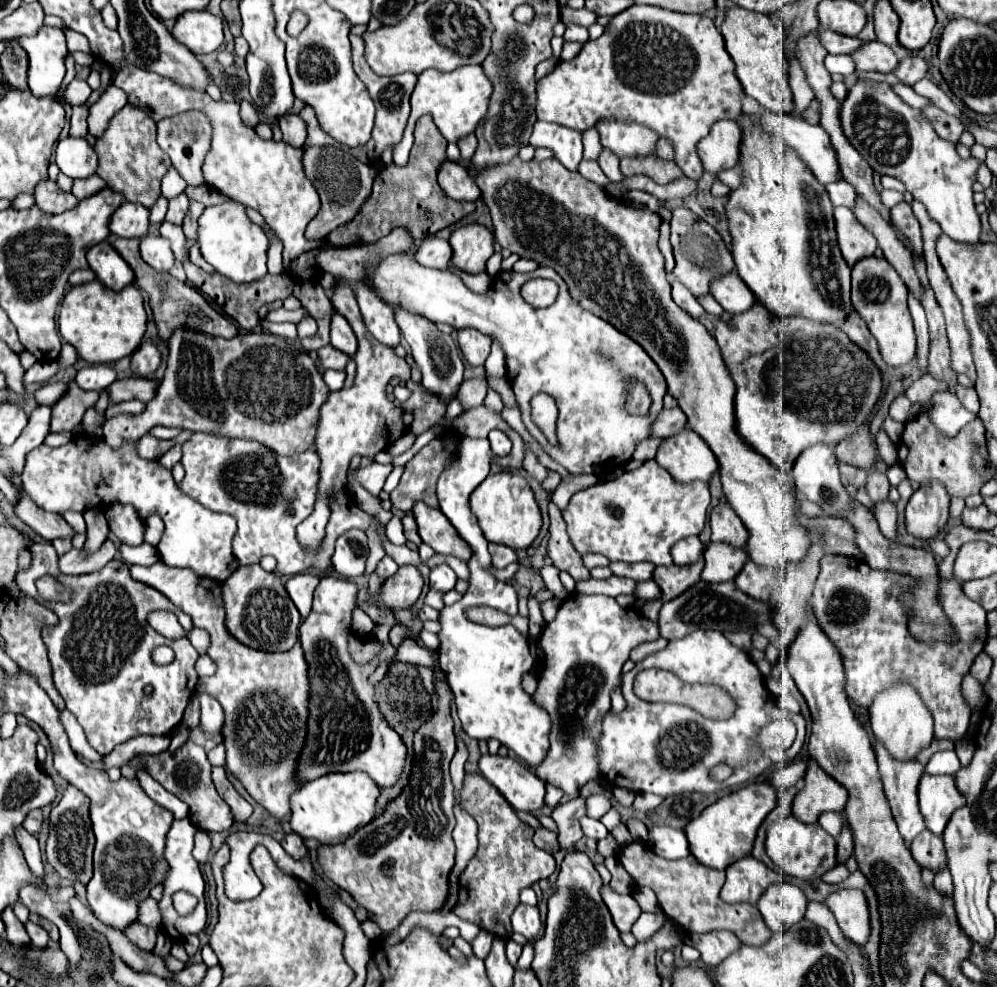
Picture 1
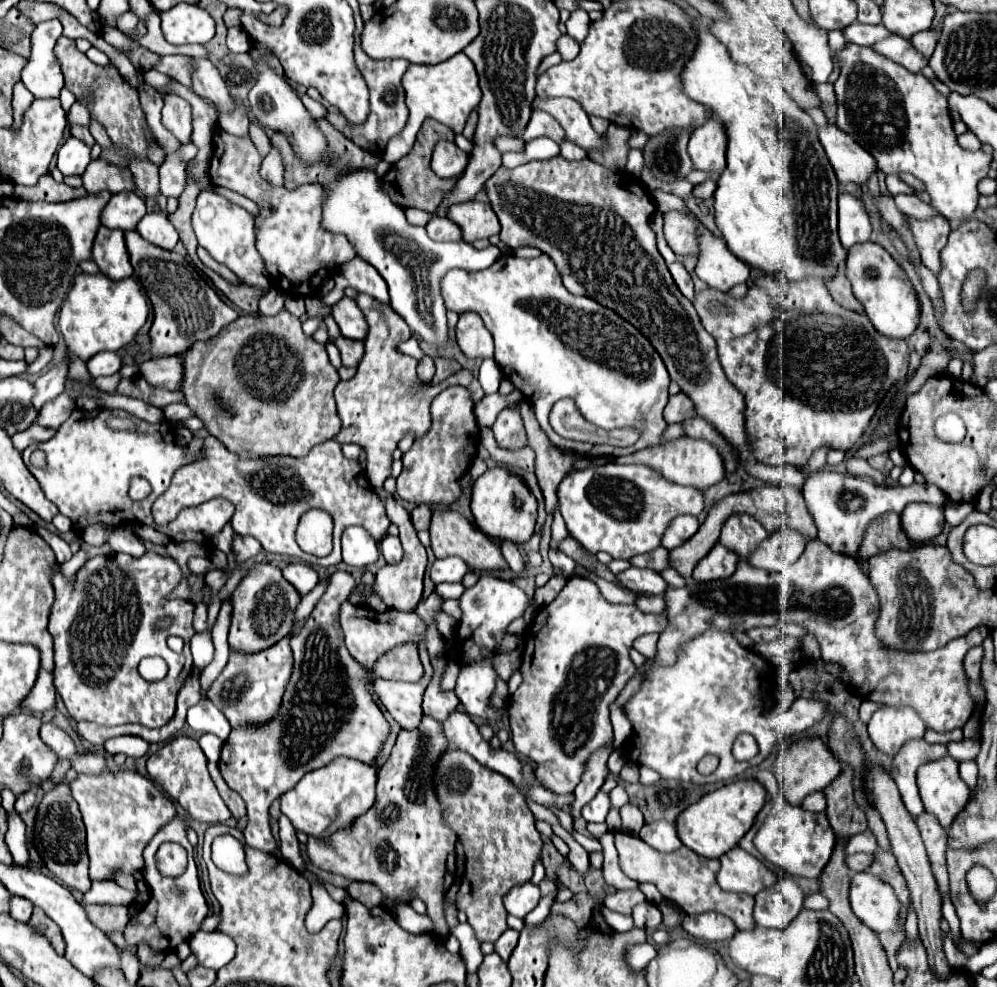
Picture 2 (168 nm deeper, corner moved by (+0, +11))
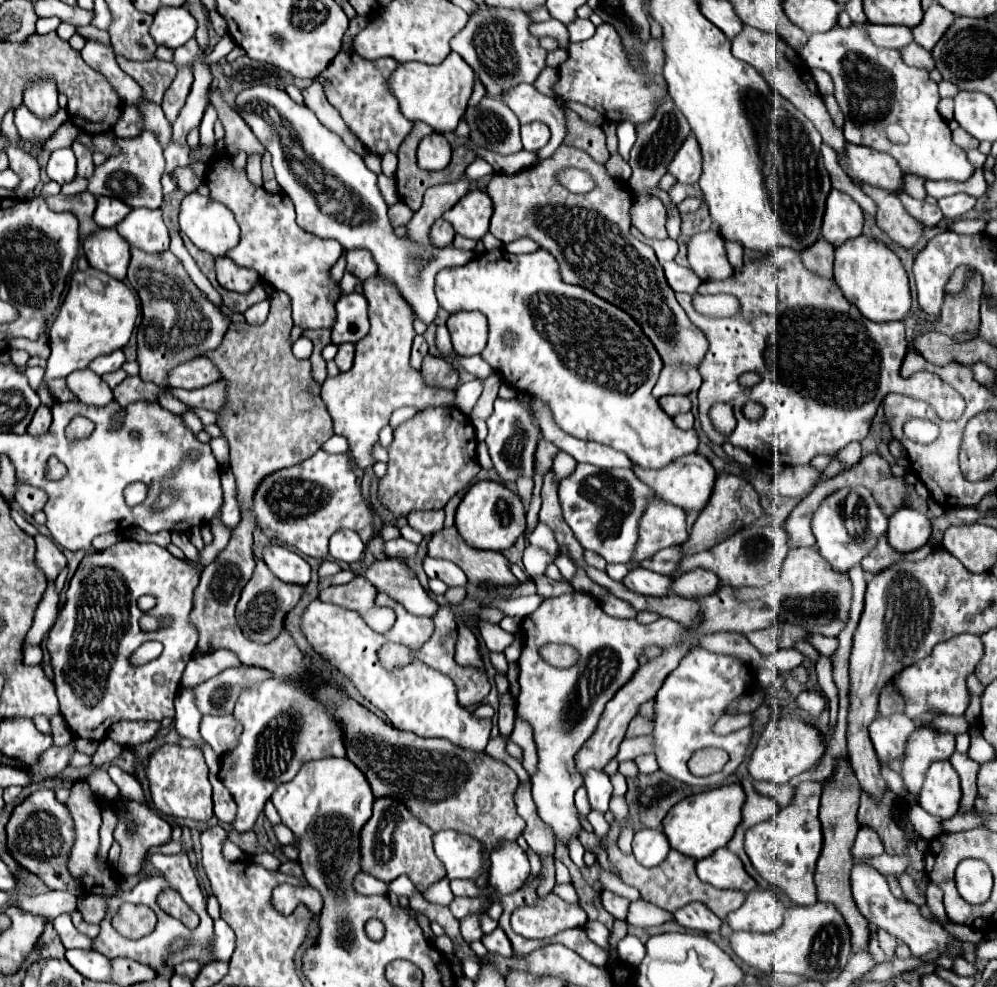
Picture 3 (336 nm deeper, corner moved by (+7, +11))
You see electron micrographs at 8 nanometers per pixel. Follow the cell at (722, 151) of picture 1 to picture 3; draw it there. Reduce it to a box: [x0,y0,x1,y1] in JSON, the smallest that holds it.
[666,135,702,185]

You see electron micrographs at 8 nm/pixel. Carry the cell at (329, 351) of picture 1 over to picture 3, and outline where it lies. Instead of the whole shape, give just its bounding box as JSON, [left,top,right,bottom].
[336,343,354,371]

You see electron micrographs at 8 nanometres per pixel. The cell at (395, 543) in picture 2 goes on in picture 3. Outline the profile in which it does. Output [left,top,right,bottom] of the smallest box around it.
[384,537,418,559]

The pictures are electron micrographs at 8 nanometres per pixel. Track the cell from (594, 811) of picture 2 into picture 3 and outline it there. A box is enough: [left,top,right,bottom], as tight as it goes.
[584,769,612,813]

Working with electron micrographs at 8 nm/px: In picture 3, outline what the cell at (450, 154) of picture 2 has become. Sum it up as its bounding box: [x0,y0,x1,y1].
[418,133,450,171]

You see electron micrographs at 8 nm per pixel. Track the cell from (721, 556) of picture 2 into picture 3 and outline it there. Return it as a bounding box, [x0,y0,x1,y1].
[672,569,718,599]

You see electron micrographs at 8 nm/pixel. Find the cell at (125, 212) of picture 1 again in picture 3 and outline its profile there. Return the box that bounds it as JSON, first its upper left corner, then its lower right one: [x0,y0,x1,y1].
[94,197,130,227]

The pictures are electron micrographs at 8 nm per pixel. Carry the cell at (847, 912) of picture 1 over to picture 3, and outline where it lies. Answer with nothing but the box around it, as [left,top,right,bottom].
[852,865,954,957]

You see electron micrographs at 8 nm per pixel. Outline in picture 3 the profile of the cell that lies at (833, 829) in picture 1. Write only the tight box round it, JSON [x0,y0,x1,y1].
[774,783,794,807]

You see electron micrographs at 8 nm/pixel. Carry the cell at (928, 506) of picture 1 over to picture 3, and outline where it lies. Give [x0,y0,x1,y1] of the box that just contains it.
[888,507,932,553]

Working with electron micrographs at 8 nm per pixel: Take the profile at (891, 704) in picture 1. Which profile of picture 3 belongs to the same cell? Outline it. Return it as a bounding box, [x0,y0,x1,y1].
[868,713,916,763]

